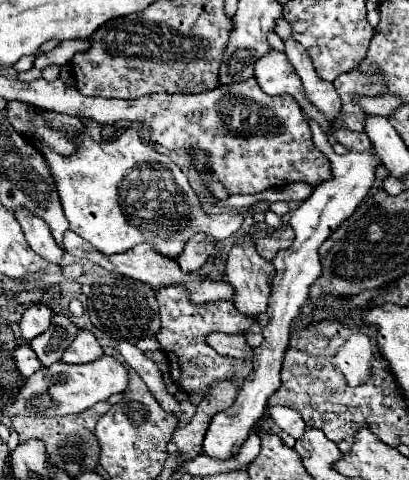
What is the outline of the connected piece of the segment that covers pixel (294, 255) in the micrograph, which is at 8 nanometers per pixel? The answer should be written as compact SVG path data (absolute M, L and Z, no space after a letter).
M309 120L309 124L311 124L311 134L313 134L313 144L331 160L333 180L321 182L315 188L315 192L289 218L289 224L295 230L295 242L291 248L281 250L277 254L277 258L273 260L273 266L277 272L273 278L269 306L267 306L269 324L263 328L265 340L259 348L255 348L253 370L245 378L235 404L231 408L227 408L225 412L215 414L207 428L203 452L211 458L227 460L227 458L235 456L239 452L241 444L245 442L245 438L249 436L249 430L265 414L269 396L277 390L277 386L281 386L279 372L281 372L281 362L283 362L285 350L289 346L291 322L297 318L299 308L307 302L309 286L321 276L321 260L319 260L317 250L319 250L321 242L325 242L325 238L329 238L329 234L333 234L333 230L337 230L337 226L345 218L349 218L349 214L353 214L353 210L359 206L359 202L369 194L369 190L375 184L373 170L377 170L377 162L381 162L381 158L375 154L375 150L373 150L373 154L357 154L355 150L351 150L345 156L339 156L333 152L333 146L327 142L319 124L313 120Z

